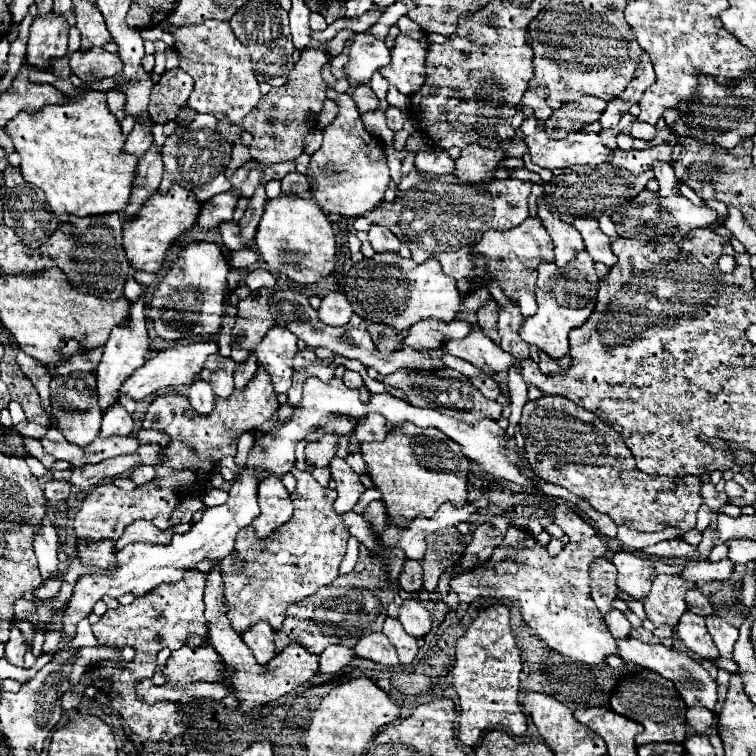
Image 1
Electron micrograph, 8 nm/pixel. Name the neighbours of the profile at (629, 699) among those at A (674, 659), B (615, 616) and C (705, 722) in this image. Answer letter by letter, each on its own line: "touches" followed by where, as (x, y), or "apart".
A: touches (667, 679)
B: apart
C: touches (685, 717)

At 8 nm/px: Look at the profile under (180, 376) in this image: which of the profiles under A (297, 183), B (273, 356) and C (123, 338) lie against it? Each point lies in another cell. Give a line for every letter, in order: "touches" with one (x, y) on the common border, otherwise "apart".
A: apart
B: apart
C: touches (131, 375)

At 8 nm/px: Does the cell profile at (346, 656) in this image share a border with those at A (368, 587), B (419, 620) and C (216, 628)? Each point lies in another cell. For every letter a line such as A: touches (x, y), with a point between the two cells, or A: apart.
A: touches (336, 644)
B: apart
C: touches (317, 663)

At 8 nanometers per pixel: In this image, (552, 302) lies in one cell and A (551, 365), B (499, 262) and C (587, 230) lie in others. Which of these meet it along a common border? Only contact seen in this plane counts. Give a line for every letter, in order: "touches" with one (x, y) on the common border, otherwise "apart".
A: touches (548, 355)
B: touches (538, 267)
C: touches (589, 254)

